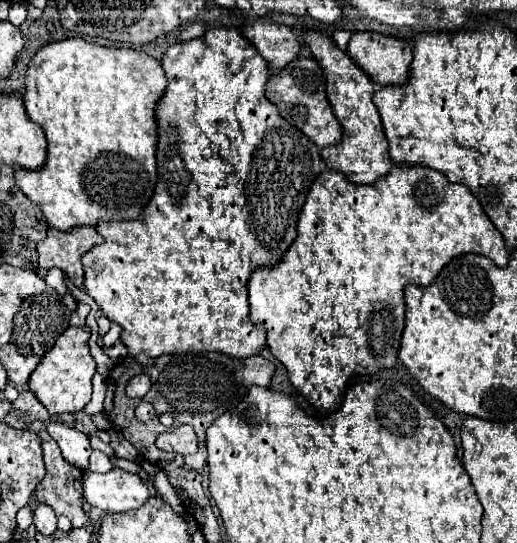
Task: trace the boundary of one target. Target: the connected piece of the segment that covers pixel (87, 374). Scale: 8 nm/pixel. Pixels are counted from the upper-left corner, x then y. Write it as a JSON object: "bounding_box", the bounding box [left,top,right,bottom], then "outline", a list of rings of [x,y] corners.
{"bounding_box":[28,326,96,414],"outline":[[[88,326],[80,328],[66,328],[66,332],[56,340],[52,350],[42,358],[38,368],[32,372],[28,386],[36,394],[36,398],[46,406],[50,414],[62,412],[80,412],[92,396],[92,376],[96,372],[96,362],[90,354],[90,340],[92,330]]]}

